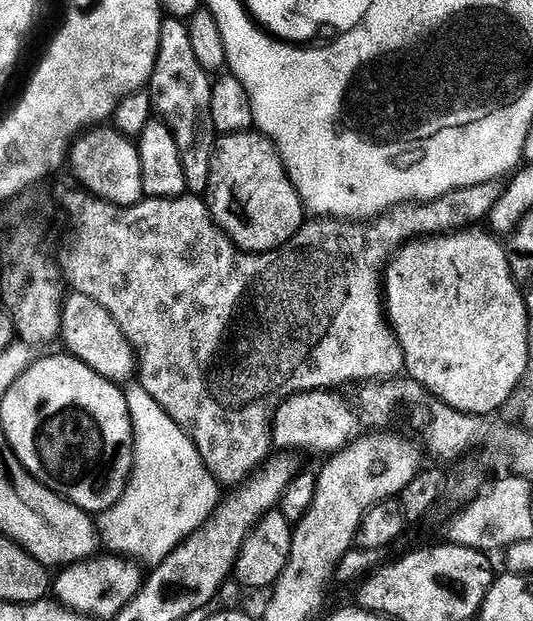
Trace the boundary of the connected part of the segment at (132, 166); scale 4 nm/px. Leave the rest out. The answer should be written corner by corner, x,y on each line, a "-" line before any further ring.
98,127
89,130
80,138
77,138
69,154
70,169
72,169
77,179
84,185
89,194
99,200
109,202
116,208
134,206
145,198
145,191
142,187
142,171
139,148
124,134
120,134
112,127

